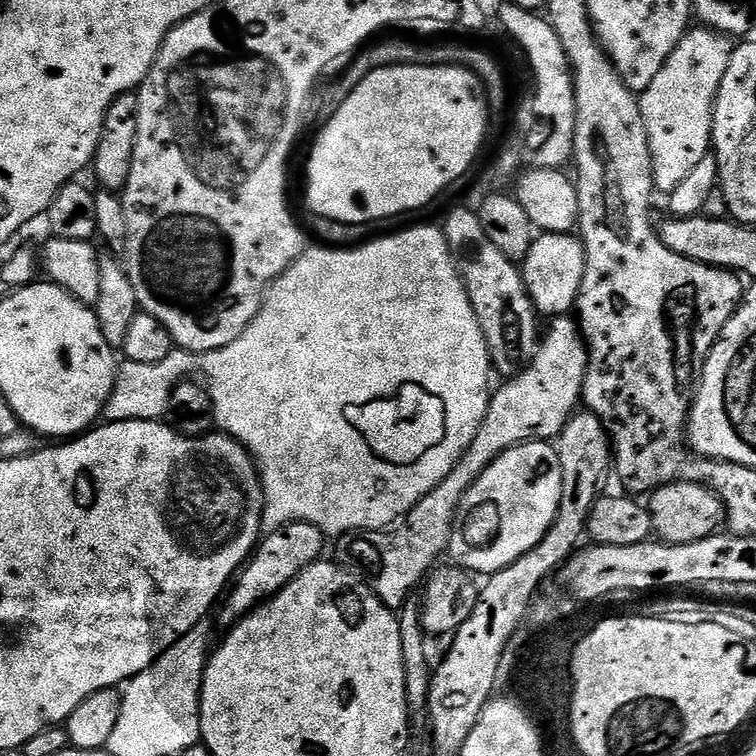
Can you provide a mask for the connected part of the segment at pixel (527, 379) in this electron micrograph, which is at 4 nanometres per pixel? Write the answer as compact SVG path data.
M571 315L553 316L547 321L548 329L543 329L542 339L539 341L536 353L525 364L518 375L505 379L500 389L491 393L486 418L482 418L482 426L478 426L478 434L474 434L474 442L466 446L462 458L454 462L454 470L426 494L426 498L419 500L404 517L403 526L393 527L391 530L377 530L374 532L347 532L339 537L336 552L339 563L349 570L358 570L366 583L372 587L372 592L393 610L404 607L409 596L417 591L416 587L425 583L426 577L437 567L440 555L448 552L448 543L452 537L452 525L456 522L456 511L470 486L506 450L519 444L529 444L532 440L552 442L559 437L568 425L584 394L584 379L588 369L588 346L584 342L584 335L580 332L579 323Z

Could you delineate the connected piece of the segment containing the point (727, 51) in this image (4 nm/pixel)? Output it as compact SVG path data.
M696 26L689 30L682 38L682 42L666 58L666 66L658 70L654 82L646 91L639 93L642 122L646 126L648 145L652 155L652 182L657 193L671 194L689 176L690 170L702 162L702 158L709 155L712 148L712 115L716 105L716 95L720 89L722 78L726 78L726 66L730 66L733 41L722 32L713 32L712 29Z

